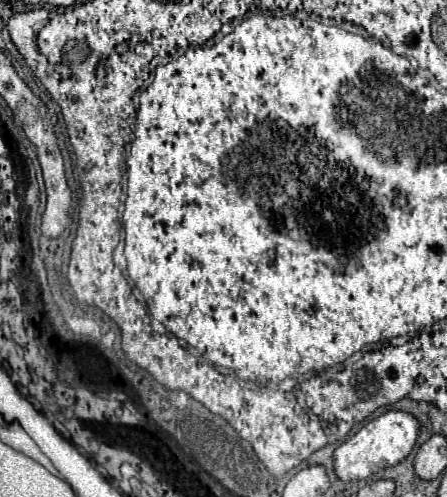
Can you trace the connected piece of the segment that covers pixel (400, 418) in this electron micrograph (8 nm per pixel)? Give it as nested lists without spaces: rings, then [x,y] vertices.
[[[385,411],[377,419],[365,423],[351,439],[335,449],[335,473],[343,481],[367,479],[379,469],[397,465],[403,461],[415,447],[419,437],[419,421],[407,411]]]

